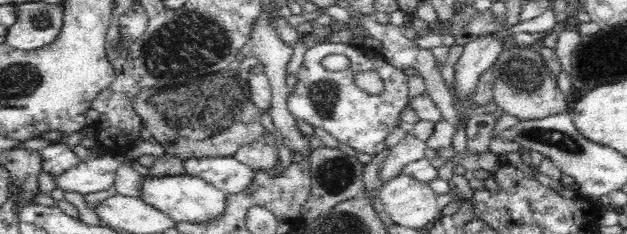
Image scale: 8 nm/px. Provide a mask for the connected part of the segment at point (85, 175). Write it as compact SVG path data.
M109 152L82 160L62 176L53 177L55 188L61 188L65 193L80 192L83 195L112 191L117 163L121 160L115 153Z

